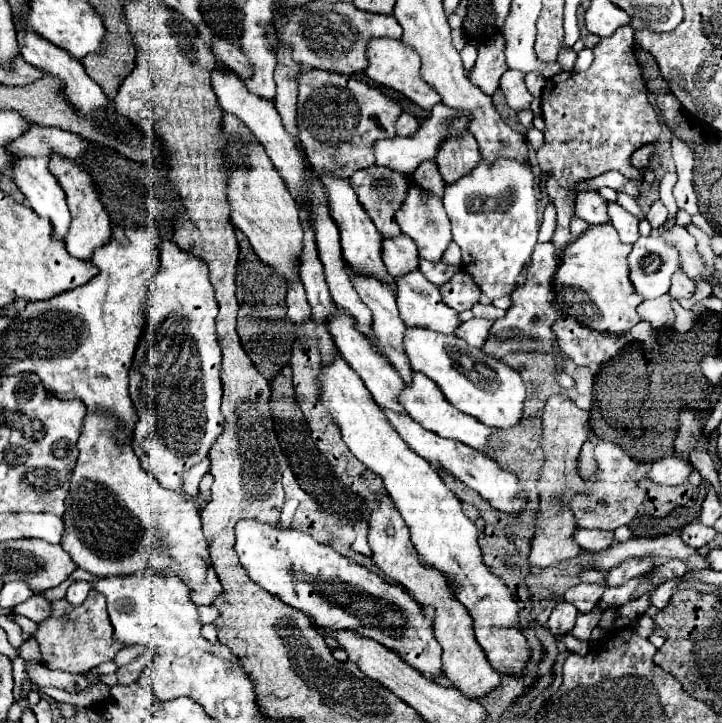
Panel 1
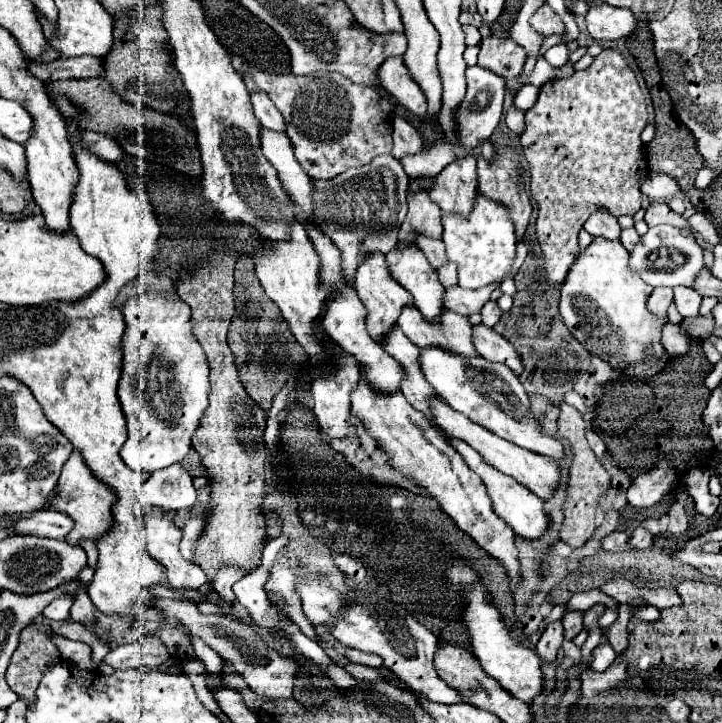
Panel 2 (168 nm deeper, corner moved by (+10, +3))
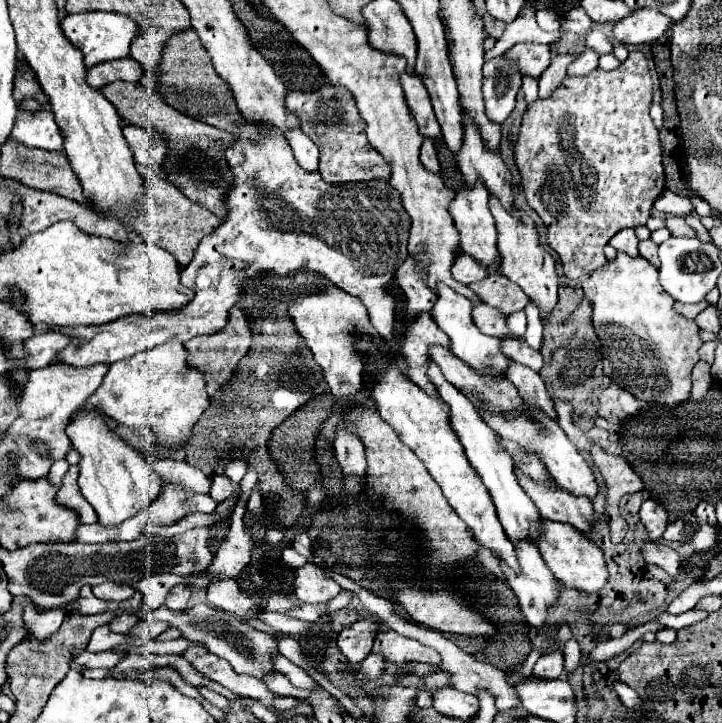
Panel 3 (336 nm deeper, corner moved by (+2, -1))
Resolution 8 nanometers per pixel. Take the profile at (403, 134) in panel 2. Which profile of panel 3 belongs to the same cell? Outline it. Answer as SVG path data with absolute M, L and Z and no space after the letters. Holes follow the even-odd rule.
M429 137L423 139L423 145L421 145L421 161L423 165L433 171L433 173L439 173L439 161L437 161L437 153L435 153L435 147L433 147L433 141Z

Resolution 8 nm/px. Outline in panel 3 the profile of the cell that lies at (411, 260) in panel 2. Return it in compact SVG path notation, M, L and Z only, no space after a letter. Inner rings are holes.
M439 283L439 285L437 285L437 299L435 299L433 307L431 307L431 315L433 315L433 319L437 321L439 329L447 333L447 337L449 337L449 341L451 341L451 351L453 351L461 361L465 361L467 365L471 365L471 367L477 369L477 371L483 371L483 369L489 369L489 371L507 371L509 357L501 353L501 349L499 349L499 339L487 337L487 335L483 335L483 333L475 327L475 323L471 321L471 307L473 307L473 303L471 303L467 297L463 297L463 295L455 293L451 287Z

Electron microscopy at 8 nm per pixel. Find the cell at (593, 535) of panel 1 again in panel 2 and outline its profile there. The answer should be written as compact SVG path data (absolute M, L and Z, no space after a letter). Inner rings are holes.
M625 531L609 533L609 537L603 539L603 549L605 551L627 551L627 549L631 549L629 533L625 533Z

